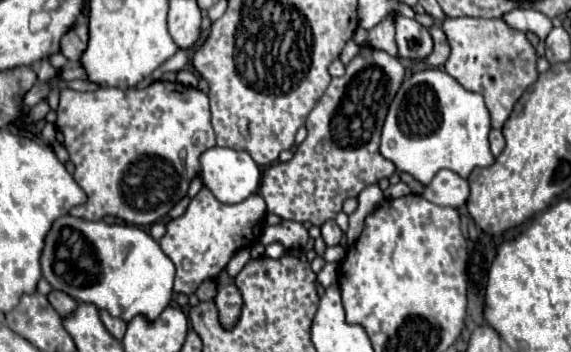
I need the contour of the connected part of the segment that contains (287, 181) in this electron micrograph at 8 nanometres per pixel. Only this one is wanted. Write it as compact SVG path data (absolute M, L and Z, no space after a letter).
M360 47L360 53L346 65L346 73L330 81L328 89L316 103L316 107L310 111L306 119L308 137L304 139L304 143L298 145L294 157L288 163L274 163L264 171L260 193L266 201L266 211L278 215L280 219L312 223L320 227L342 211L344 199L358 197L358 193L364 187L378 183L382 177L390 177L396 169L394 165L390 165L390 161L386 161L378 153L378 145L388 105L398 93L402 81L404 81L404 65L396 57L380 49Z

